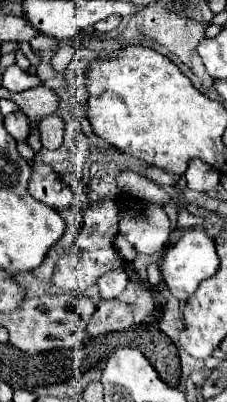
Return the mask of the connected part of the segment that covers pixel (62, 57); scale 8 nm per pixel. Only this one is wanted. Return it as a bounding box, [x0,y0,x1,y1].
[52,45,74,72]

